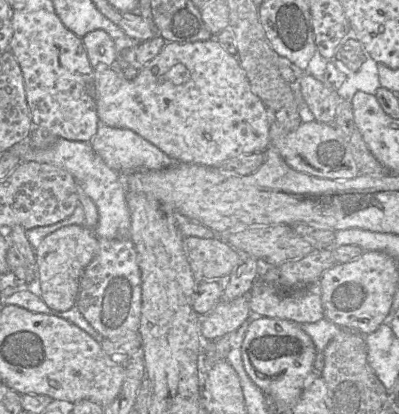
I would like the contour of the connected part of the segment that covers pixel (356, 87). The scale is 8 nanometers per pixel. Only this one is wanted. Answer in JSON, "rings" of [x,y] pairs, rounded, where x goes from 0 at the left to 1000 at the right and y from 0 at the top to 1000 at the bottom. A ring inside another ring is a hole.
{"rings":[[[917,123],[920,143],[892,174],[877,174],[867,193],[845,217],[857,242],[880,244],[895,220],[940,229],[942,217],[955,210],[945,150],[935,145]]]}

